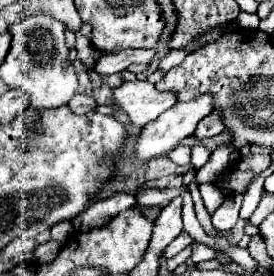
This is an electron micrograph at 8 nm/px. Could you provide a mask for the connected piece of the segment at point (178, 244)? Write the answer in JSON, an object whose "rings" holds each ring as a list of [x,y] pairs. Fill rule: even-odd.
{"rings":[[[181,232],[176,239],[174,239],[164,250],[164,256],[166,258],[172,258],[181,252],[184,248],[189,246],[193,242],[193,239],[186,234],[185,232]]]}

